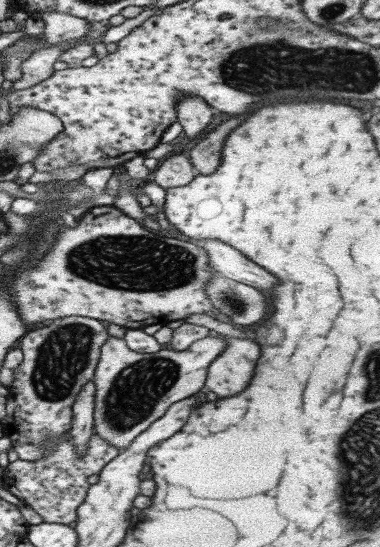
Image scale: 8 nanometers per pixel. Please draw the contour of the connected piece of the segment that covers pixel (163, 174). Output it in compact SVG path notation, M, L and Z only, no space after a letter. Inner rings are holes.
M174 154L160 161L153 172L153 182L164 190L171 187L182 187L197 174L198 170L190 163L187 156Z

